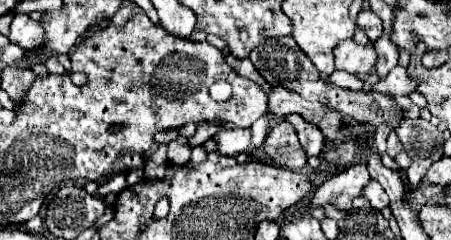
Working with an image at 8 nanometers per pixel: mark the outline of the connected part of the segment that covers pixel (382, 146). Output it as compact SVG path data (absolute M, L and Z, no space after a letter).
M384 125L384 127L378 127L378 129L376 129L374 141L376 141L376 149L378 149L380 155L386 151L386 137L390 135L392 129L394 129L394 127L390 127L390 125Z

